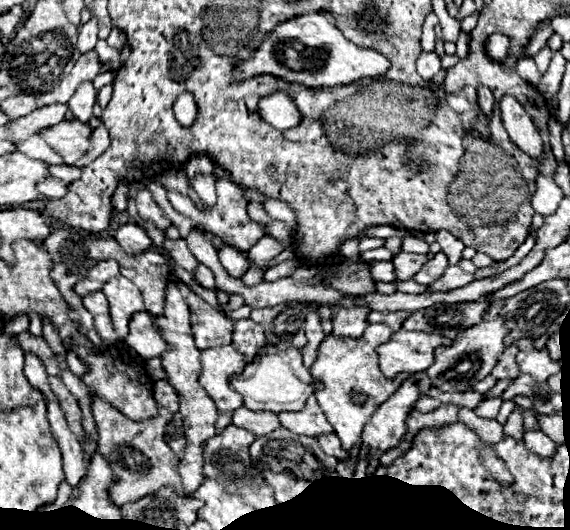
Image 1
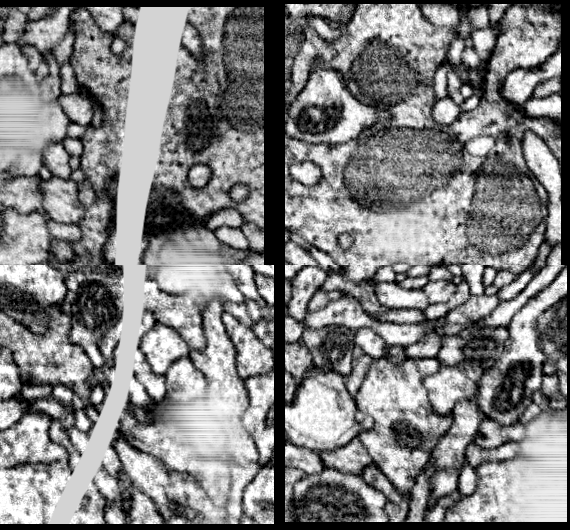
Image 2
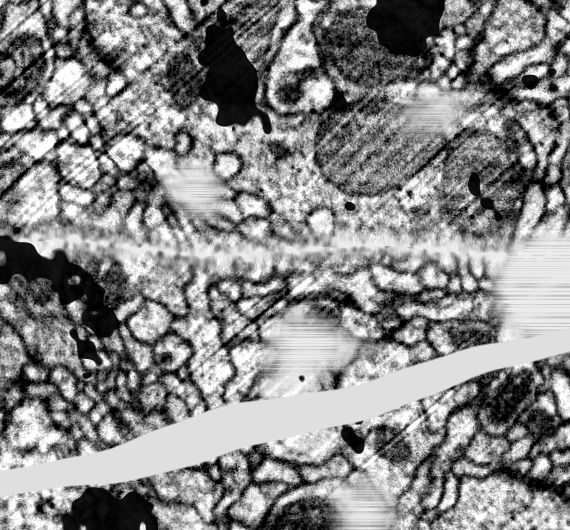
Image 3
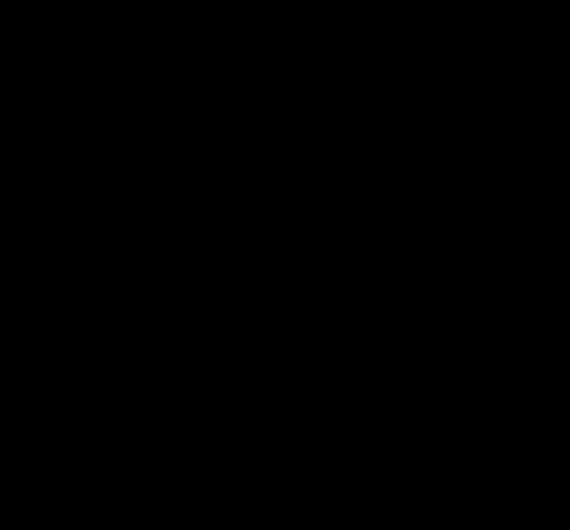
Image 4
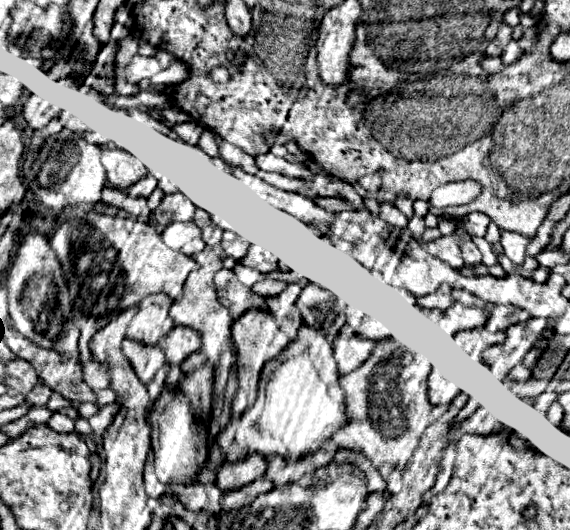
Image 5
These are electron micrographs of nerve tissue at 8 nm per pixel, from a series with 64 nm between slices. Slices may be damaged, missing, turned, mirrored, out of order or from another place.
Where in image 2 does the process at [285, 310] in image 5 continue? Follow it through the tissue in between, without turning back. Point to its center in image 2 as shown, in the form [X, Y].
[295, 359]

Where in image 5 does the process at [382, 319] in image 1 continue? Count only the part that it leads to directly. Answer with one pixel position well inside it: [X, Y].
[443, 300]

